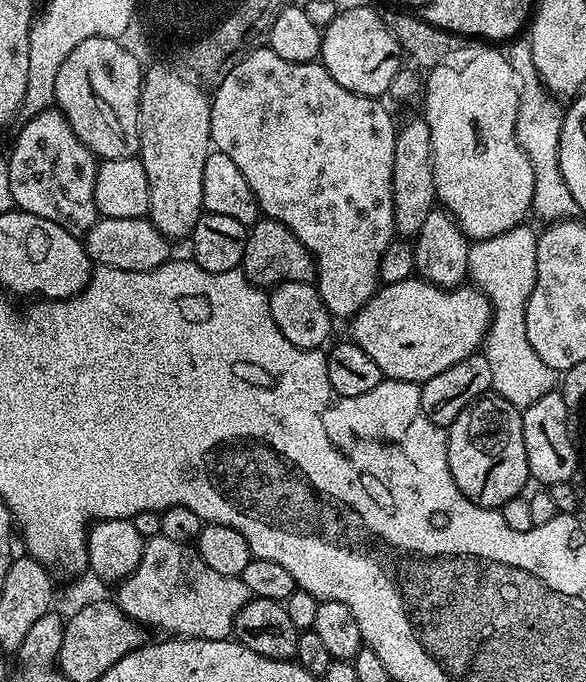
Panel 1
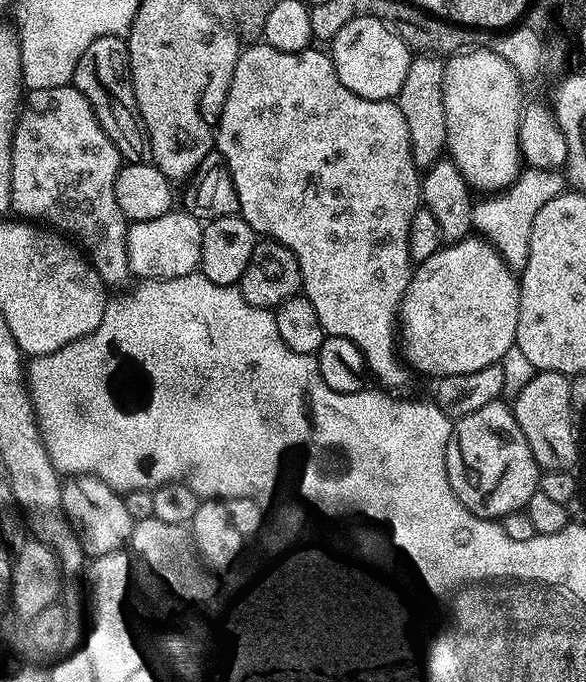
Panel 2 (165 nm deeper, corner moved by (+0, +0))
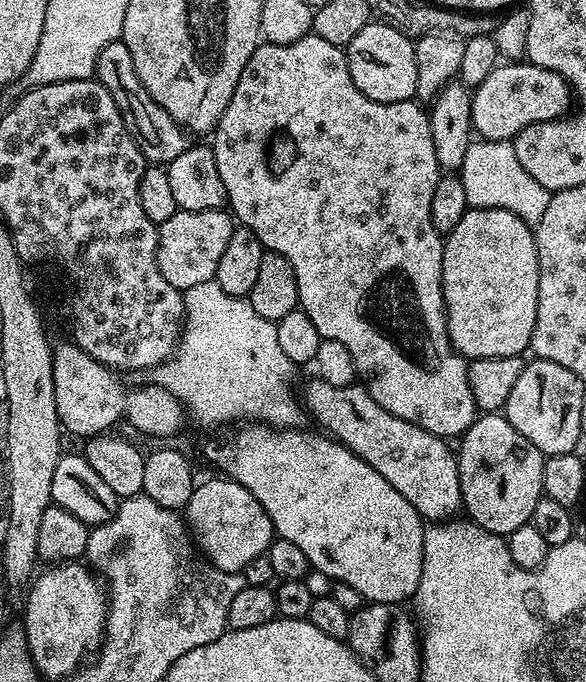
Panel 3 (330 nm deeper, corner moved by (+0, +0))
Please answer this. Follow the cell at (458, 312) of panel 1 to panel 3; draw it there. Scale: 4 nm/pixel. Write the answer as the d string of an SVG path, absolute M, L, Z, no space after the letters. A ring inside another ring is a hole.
M469 208L468 212L454 226L454 230L447 233L442 254L442 294L444 295L444 310L448 318L448 340L452 347L468 360L478 358L506 358L518 356L529 351L532 335L534 334L534 318L538 314L538 282L540 281L540 267L538 266L538 250L536 249L535 231L518 214L510 214L510 210L497 208Z

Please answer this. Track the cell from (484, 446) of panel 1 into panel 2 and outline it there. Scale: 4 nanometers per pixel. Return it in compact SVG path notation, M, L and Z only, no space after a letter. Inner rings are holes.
M495 400L482 410L474 410L470 414L459 417L452 429L452 437L446 450L446 470L450 478L450 486L459 500L484 520L499 521L506 514L527 509L530 498L540 487L540 473L534 454L530 450L530 442L526 442L526 434L516 421L507 403Z

